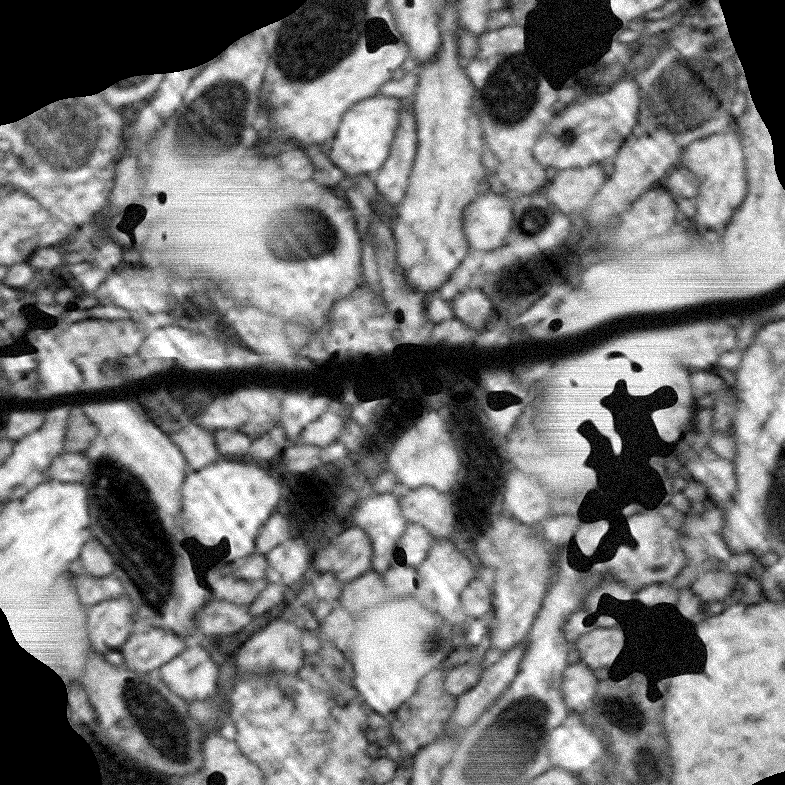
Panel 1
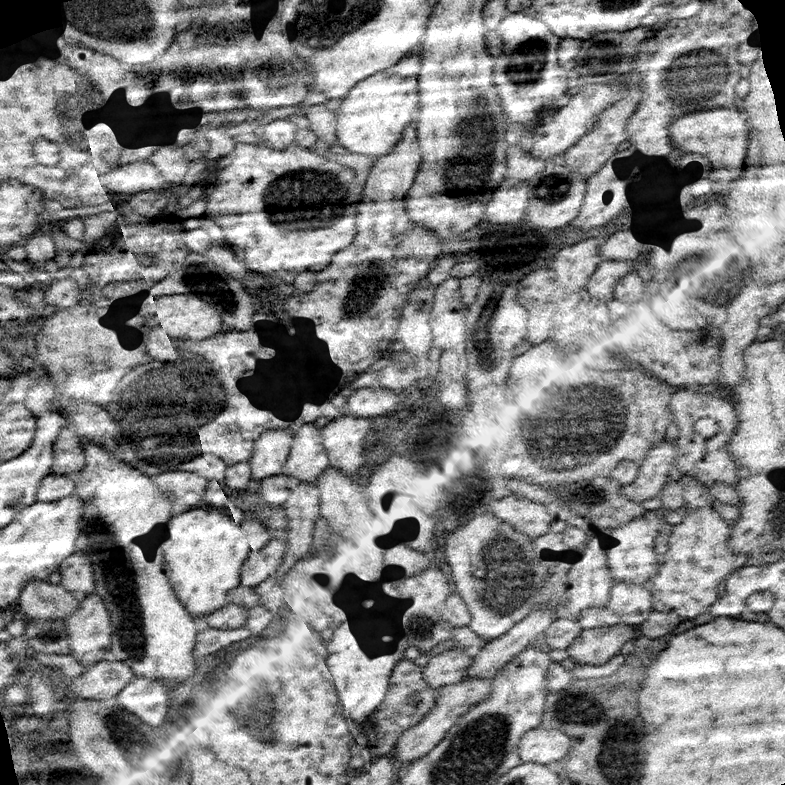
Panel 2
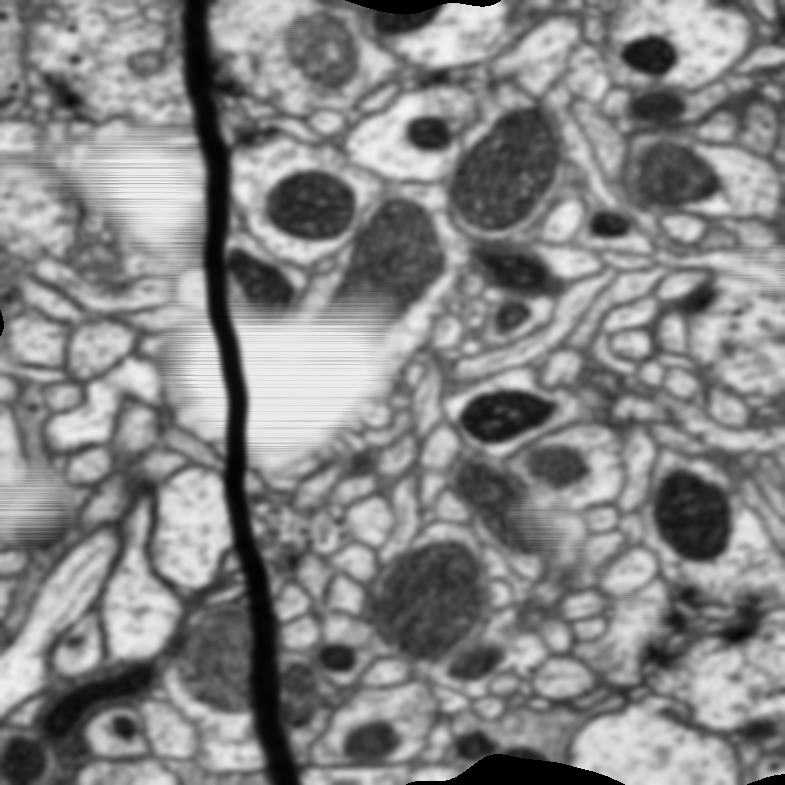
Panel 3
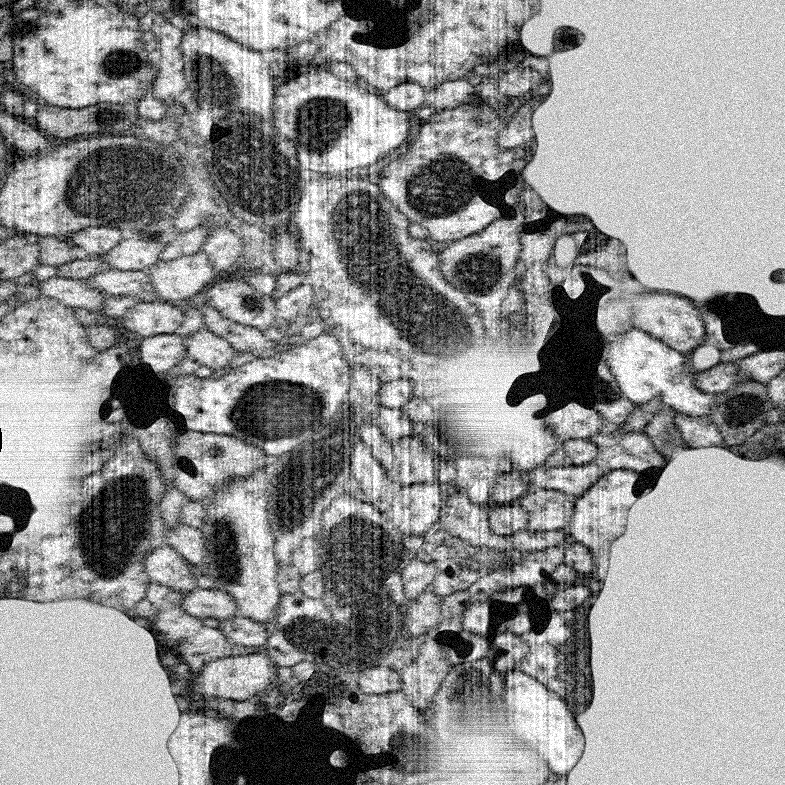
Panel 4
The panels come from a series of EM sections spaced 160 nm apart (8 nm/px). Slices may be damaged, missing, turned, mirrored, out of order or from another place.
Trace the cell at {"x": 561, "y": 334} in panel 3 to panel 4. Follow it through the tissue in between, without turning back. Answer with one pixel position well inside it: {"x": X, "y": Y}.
{"x": 248, "y": 340}

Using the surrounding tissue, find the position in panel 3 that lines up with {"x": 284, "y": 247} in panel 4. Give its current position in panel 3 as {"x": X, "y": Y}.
{"x": 478, "y": 255}

